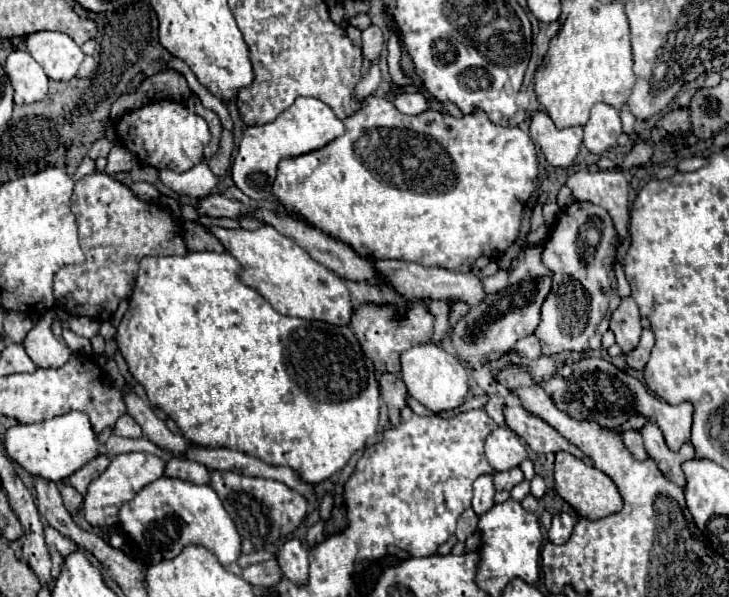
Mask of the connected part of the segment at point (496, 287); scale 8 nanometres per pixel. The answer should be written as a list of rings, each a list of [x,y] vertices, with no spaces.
[[[499,268],[497,274],[493,274],[493,276],[489,276],[489,278],[483,278],[483,286],[485,286],[487,294],[493,294],[493,292],[503,290],[503,288],[507,286],[507,276],[509,276],[507,270]]]

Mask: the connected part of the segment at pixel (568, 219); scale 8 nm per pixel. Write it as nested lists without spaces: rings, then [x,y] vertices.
[[[573,202],[563,208],[543,250],[543,264],[553,272],[551,294],[543,302],[541,324],[535,330],[543,354],[601,348],[601,336],[609,330],[609,318],[621,302],[611,268],[617,246],[619,240],[605,208],[591,202]]]

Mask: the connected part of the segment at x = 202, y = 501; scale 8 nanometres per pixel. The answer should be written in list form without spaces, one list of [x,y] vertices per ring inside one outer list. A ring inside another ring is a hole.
[[[159,478],[147,484],[135,498],[121,506],[119,522],[123,530],[137,542],[147,562],[175,558],[181,548],[199,544],[217,554],[219,562],[227,568],[241,556],[241,536],[223,508],[221,498],[209,484],[193,484],[181,478]]]

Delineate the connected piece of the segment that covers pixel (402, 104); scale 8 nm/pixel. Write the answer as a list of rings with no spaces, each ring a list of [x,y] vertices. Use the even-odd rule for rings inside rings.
[[[397,94],[395,96],[395,106],[399,112],[403,114],[411,114],[411,116],[417,116],[417,114],[423,114],[429,110],[429,104],[427,100],[423,98],[423,94]]]

